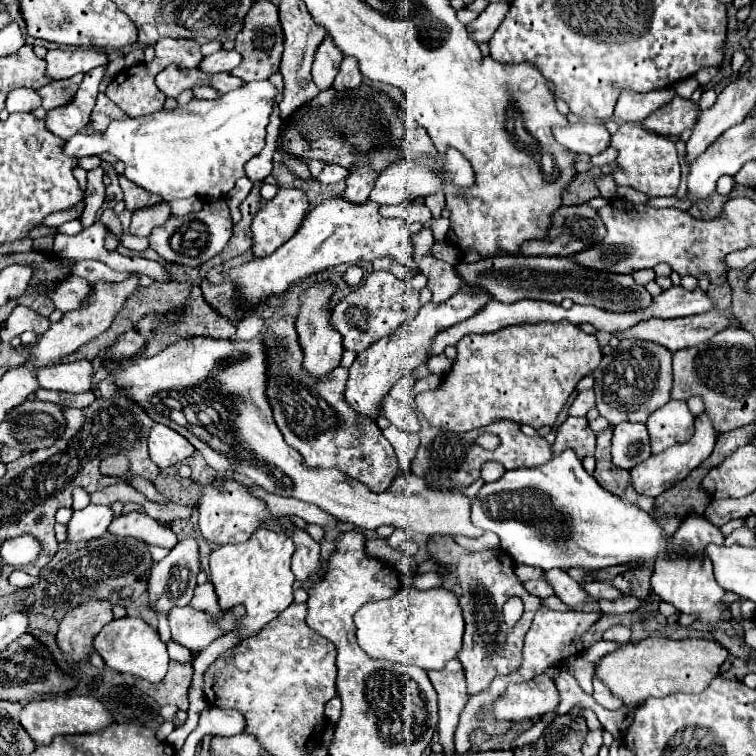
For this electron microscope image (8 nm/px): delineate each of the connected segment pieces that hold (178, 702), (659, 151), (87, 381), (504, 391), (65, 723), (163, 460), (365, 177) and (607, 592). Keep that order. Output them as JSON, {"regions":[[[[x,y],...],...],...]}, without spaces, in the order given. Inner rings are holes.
{"regions":[[[[169,662],[169,672],[159,684],[151,684],[145,680],[137,680],[137,688],[143,690],[147,696],[151,696],[157,704],[173,704],[179,710],[187,711],[189,700],[187,700],[187,690],[191,684],[193,668],[191,664],[179,664],[179,662]]],[[[621,124],[617,134],[611,136],[611,146],[617,150],[617,170],[613,180],[619,186],[631,186],[649,198],[673,196],[681,184],[681,166],[677,160],[675,142],[667,136],[653,134],[637,124]]],[[[77,360],[63,362],[55,366],[47,366],[37,372],[37,380],[45,390],[61,390],[61,392],[89,392],[93,390],[93,362]]],[[[571,322],[517,324],[481,336],[467,334],[457,342],[455,348],[457,358],[451,370],[441,378],[439,388],[425,390],[415,398],[417,410],[427,418],[431,426],[447,428],[451,432],[469,432],[501,418],[513,420],[517,424],[531,424],[537,430],[543,426],[553,426],[569,394],[577,388],[577,382],[591,374],[603,358],[597,338],[585,334],[577,324]]],[[[57,696],[51,700],[31,700],[23,706],[19,722],[27,730],[27,734],[35,740],[35,744],[51,744],[55,736],[61,734],[91,734],[101,732],[115,724],[113,714],[105,708],[105,704],[93,696]]],[[[155,424],[149,432],[149,456],[159,468],[173,466],[189,456],[193,456],[195,448],[175,430],[163,424]]],[[[355,152],[355,164],[351,166],[351,174],[347,178],[347,188],[343,196],[355,204],[367,202],[377,176],[379,174],[371,168],[371,156],[367,152]]],[[[589,582],[585,584],[585,590],[593,596],[593,598],[607,598],[607,600],[617,600],[623,594],[619,590],[615,590],[611,584],[607,582]]]]}

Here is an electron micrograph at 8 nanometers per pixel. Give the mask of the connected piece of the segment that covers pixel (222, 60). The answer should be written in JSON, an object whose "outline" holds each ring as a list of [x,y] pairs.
{"outline":[[[221,50],[217,54],[205,56],[201,62],[201,70],[215,74],[215,72],[231,72],[241,64],[241,54],[237,50]]]}

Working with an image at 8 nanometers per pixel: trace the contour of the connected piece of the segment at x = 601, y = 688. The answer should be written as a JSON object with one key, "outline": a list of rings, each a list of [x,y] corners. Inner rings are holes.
{"outline":[[[593,680],[593,698],[607,710],[619,710],[623,706],[623,702],[619,698],[615,698],[607,688],[605,684],[601,684],[599,680]]]}

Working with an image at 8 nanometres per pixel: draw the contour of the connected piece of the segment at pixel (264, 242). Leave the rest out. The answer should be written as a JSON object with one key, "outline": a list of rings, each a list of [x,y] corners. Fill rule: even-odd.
{"outline":[[[279,190],[253,218],[253,258],[265,258],[297,234],[307,216],[307,196],[303,190]]]}

